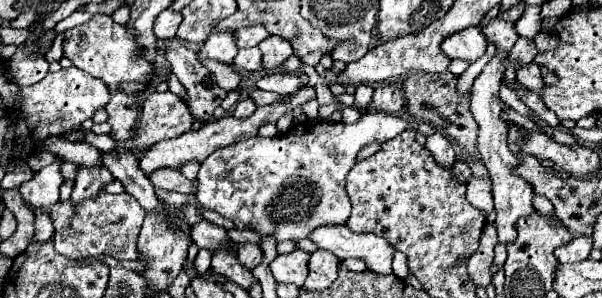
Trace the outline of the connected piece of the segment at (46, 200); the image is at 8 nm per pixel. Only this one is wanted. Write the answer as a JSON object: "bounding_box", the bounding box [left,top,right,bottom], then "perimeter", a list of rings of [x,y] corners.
{"bounding_box":[20,159,64,213],"perimeter":[[[56,159],[52,165],[40,169],[30,181],[20,185],[20,195],[22,199],[30,205],[32,211],[42,211],[48,213],[52,207],[58,203],[60,197],[60,185],[64,183],[64,177],[60,175],[60,159]]]}

